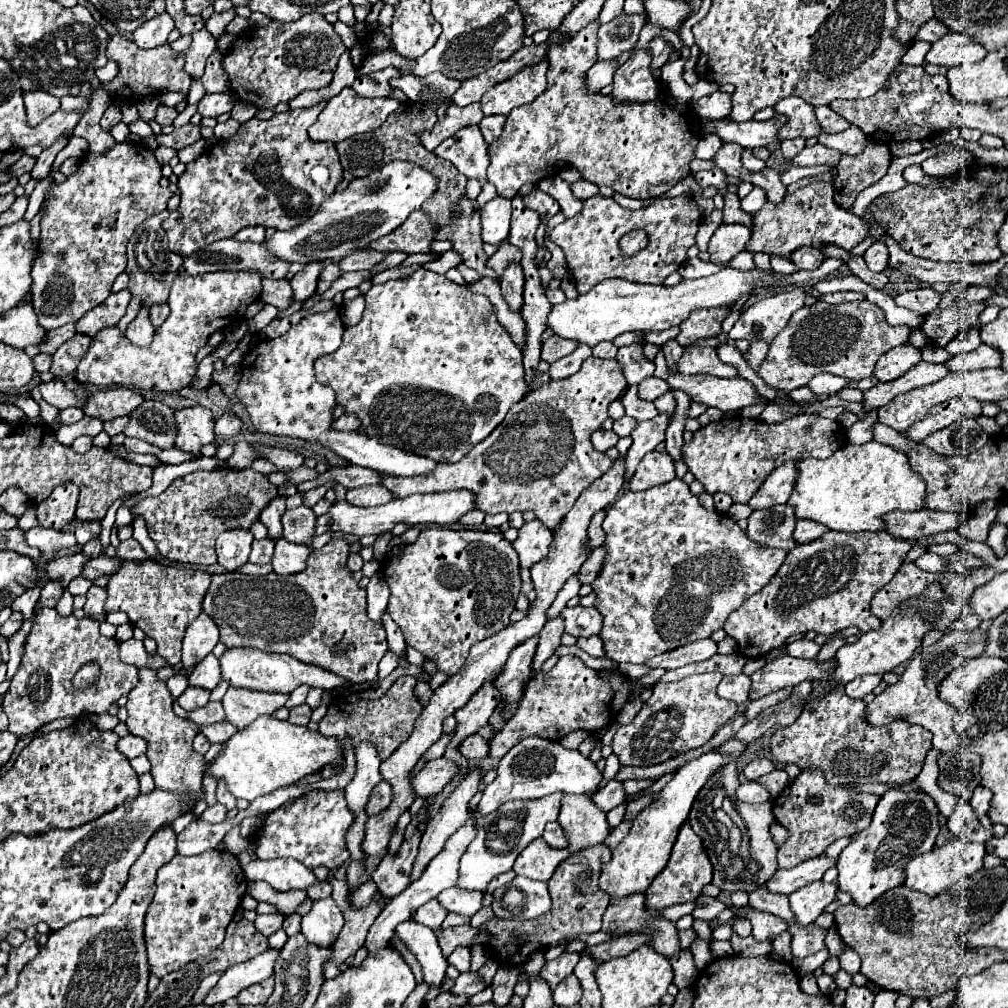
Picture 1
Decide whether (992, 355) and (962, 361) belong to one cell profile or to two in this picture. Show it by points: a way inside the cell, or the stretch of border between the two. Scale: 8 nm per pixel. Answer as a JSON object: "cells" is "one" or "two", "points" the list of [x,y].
{"cells":"one","points":[[977,360]]}

